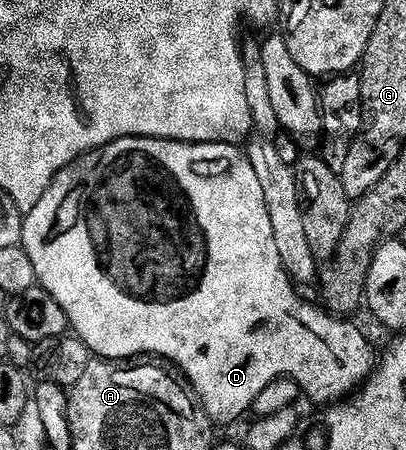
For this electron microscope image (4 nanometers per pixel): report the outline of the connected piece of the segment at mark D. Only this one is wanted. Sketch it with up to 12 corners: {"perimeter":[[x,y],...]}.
{"perimeter":[[145,136],[25,216],[94,357],[161,358],[214,425],[374,370],[296,292],[231,144]]}

